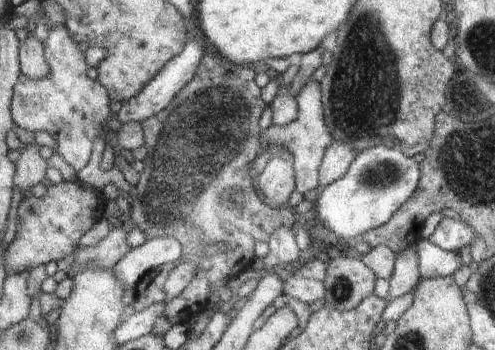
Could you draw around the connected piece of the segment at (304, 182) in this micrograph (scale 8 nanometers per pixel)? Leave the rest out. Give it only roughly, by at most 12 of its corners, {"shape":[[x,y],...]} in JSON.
{"shape":[[319,82],[299,90],[295,122],[263,130],[265,148],[294,155],[295,190],[319,187],[332,144],[323,122]]}

